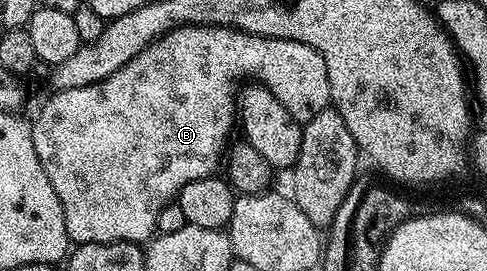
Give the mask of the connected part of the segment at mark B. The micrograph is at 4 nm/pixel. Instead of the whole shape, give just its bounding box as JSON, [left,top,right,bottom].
[31,25,331,245]

